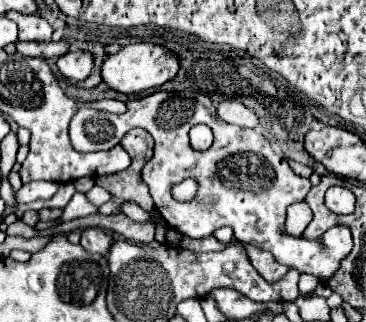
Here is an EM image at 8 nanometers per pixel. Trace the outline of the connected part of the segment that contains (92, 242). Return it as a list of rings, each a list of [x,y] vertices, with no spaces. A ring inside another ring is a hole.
[[[89,228],[89,230],[83,230],[83,234],[81,234],[81,246],[87,252],[93,252],[93,254],[107,256],[113,242],[115,240],[107,232],[103,232],[99,228]]]

